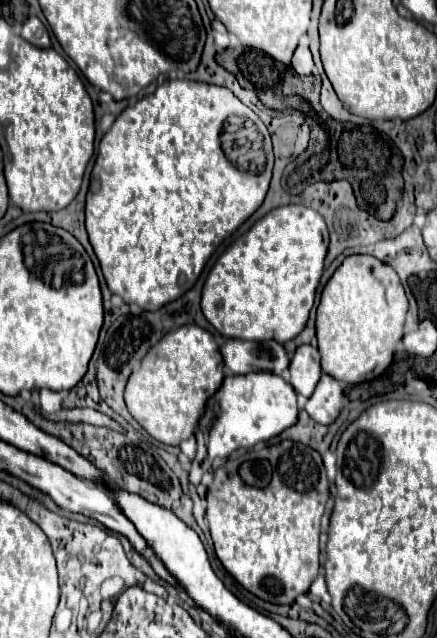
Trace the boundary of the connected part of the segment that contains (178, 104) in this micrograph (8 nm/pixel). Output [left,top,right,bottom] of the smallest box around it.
[86,79,272,311]

